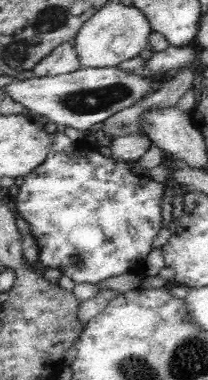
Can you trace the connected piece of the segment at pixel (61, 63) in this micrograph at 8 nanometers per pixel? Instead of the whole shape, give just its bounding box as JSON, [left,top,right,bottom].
[31,40,81,77]

